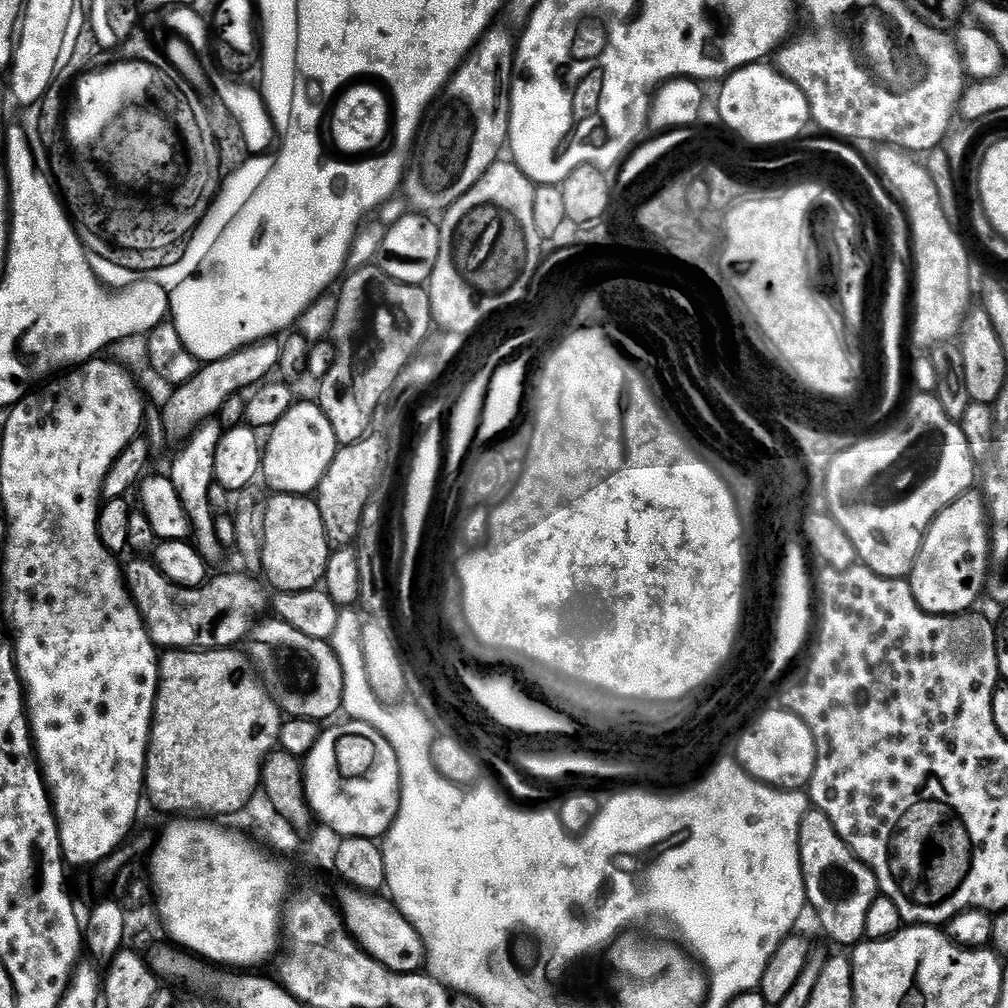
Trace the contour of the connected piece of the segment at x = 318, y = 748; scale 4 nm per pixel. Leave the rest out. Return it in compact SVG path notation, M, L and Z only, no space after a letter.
M348 720L337 728L325 727L318 742L308 755L303 757L304 789L317 821L337 832L337 837L371 836L383 837L390 825L396 821L400 809L400 767L394 746L361 720Z

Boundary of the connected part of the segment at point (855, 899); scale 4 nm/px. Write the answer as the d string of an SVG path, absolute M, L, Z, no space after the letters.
M810 810L802 818L800 823L800 865L804 875L804 889L808 895L807 907L816 911L824 932L836 944L848 944L855 946L865 939L866 910L876 901L878 885L876 875L867 868L864 863L846 846L846 842L834 830L834 822L826 818L826 814Z

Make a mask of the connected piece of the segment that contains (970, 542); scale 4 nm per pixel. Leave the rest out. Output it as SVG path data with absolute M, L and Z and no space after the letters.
M972 495L960 496L933 518L932 525L928 527L928 533L924 536L916 564L910 573L912 593L918 606L925 612L933 612L936 616L967 613L971 609L968 607L986 592L990 567L990 517L983 495Z

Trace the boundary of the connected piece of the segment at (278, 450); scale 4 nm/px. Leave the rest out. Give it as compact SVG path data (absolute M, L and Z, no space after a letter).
M296 402L270 428L262 448L262 480L272 487L273 493L302 496L317 491L338 449L338 429L330 424L328 417L329 413L316 404Z

